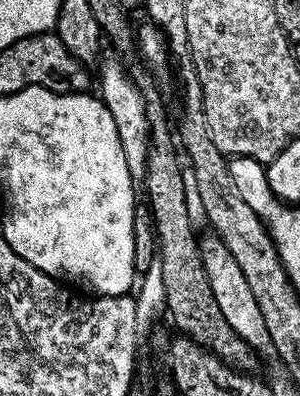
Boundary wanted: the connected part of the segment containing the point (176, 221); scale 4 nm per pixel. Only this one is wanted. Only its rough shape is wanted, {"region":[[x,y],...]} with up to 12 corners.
{"region":[[142,61],[147,189],[166,313],[227,366],[257,355],[229,328],[201,264],[189,182],[163,98]]}

